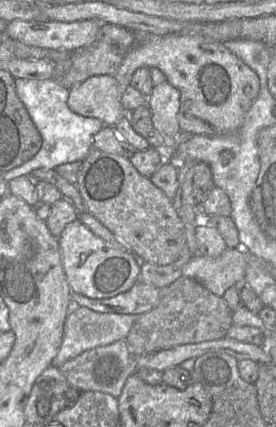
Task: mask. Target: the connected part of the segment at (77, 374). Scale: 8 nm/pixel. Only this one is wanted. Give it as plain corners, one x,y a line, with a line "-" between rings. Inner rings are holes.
118,340
105,346
98,346
82,352
80,355
65,362
59,367
70,386
81,391
99,391
118,398
129,375
137,370
136,356
129,350
125,340

